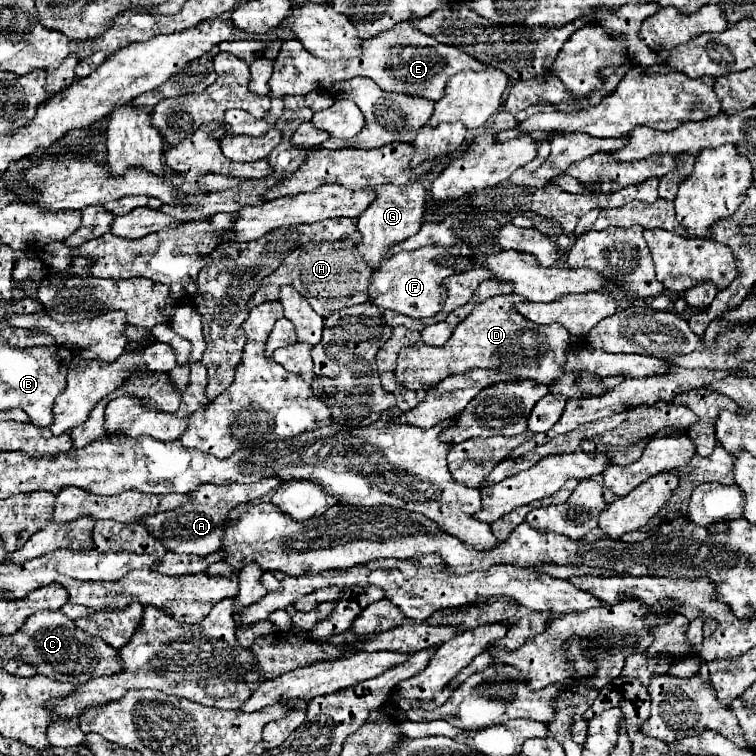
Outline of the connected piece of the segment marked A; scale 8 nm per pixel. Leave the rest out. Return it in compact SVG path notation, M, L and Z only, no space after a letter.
M272 476L264 478L252 484L222 484L222 486L200 486L192 496L190 504L184 504L176 510L160 512L154 514L154 518L146 518L142 522L150 534L154 534L156 540L160 540L168 550L172 552L186 552L186 554L196 554L196 556L208 556L218 550L222 542L222 530L224 530L224 520L226 514L238 506L238 504L248 504L254 502L262 496L266 496L270 490L274 490L282 480Z

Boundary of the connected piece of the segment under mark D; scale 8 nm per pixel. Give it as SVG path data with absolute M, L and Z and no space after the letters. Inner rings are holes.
M512 292L478 304L466 316L466 320L456 326L454 334L442 348L426 346L422 342L404 348L398 358L398 380L408 390L430 390L448 374L462 374L474 368L490 368L504 370L518 378L530 378L550 388L552 382L564 374L562 368L566 356L548 356L546 340L538 340L544 336L540 326L514 310L514 304L518 302L526 302L526 298Z

